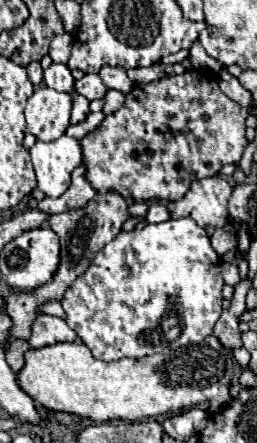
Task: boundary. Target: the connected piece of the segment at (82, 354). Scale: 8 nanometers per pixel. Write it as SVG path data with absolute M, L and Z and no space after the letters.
M208 336L202 344L112 362L94 358L90 348L82 342L60 342L44 348L30 348L24 354L24 368L16 374L16 380L34 402L48 410L70 412L94 422L136 422L204 402L212 404L212 412L220 412L232 402L228 394L232 374L232 350L222 346L216 336Z

